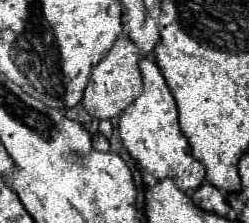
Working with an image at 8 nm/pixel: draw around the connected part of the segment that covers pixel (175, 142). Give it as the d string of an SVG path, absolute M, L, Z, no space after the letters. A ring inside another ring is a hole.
M143 58L139 62L139 68L143 74L143 94L119 116L119 136L133 159L157 180L173 178L181 190L197 188L205 180L205 166L191 156L187 138L183 136L177 122L177 106L173 94L153 60Z

